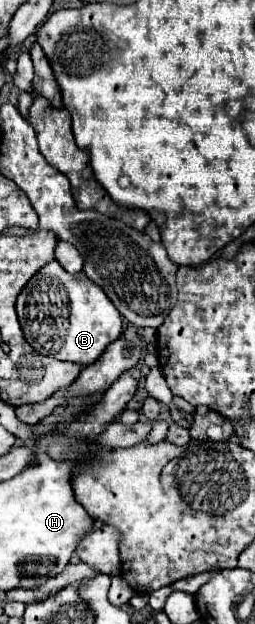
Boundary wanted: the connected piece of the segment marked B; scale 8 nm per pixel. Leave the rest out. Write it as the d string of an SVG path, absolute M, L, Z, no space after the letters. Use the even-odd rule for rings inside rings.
M57 260L43 266L23 286L23 290L17 298L17 316L19 316L19 324L23 328L27 342L37 352L41 352L45 356L53 356L57 360L75 362L79 366L89 366L89 364L97 362L101 358L101 354L105 352L105 348L109 344L113 344L123 332L123 318L121 318L121 314L117 314L117 308L113 306L113 302L109 302L109 298L105 298L105 292L99 286L93 286L93 282L89 282L89 278L85 278L83 272L77 276L67 274ZM51 344L61 344L61 348L51 354Z

